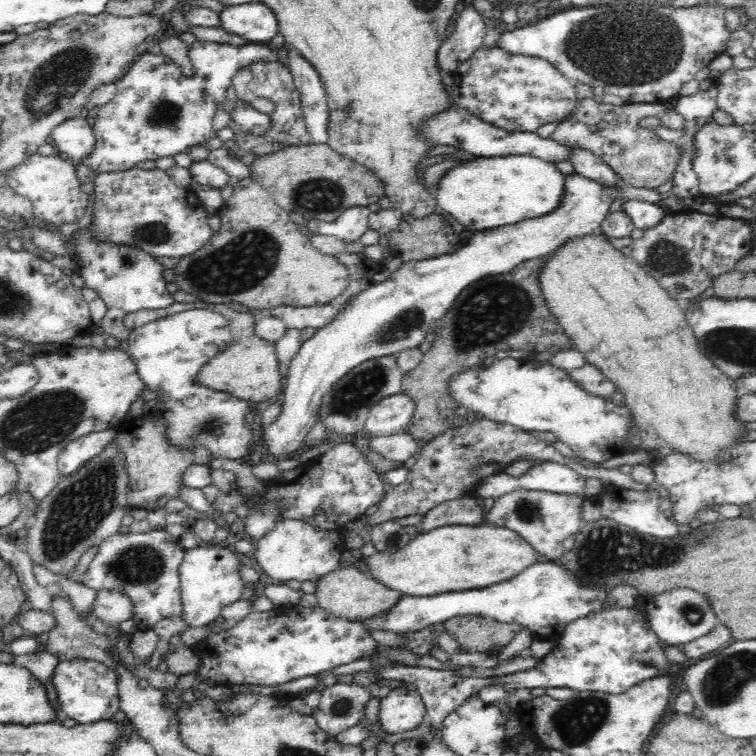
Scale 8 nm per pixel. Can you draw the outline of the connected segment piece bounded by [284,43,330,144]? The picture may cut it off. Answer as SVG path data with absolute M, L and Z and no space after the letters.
M286 43L284 46L287 46L290 51L290 64L288 66L294 76L296 89L300 94L307 132L313 139L312 143L324 144L329 137L330 114L320 75L302 56L299 56L298 50Z

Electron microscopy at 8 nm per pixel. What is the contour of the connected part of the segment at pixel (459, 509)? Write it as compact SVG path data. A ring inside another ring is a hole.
M464 496L445 503L433 506L420 523L421 533L430 532L434 528L441 528L447 525L461 525L470 527L471 525L480 525L484 523L486 510L478 505L475 497Z

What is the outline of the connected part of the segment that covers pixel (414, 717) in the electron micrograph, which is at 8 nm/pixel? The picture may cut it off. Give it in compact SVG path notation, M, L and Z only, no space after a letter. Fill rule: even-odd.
M396 687L379 703L379 724L390 733L412 730L422 724L426 707L418 690Z

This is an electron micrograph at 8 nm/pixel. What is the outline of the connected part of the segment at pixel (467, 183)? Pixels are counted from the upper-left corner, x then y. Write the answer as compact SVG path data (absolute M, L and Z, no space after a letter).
M526 155L461 161L440 179L435 192L439 213L451 214L457 228L472 233L546 216L562 203L565 192L564 174L554 163Z

